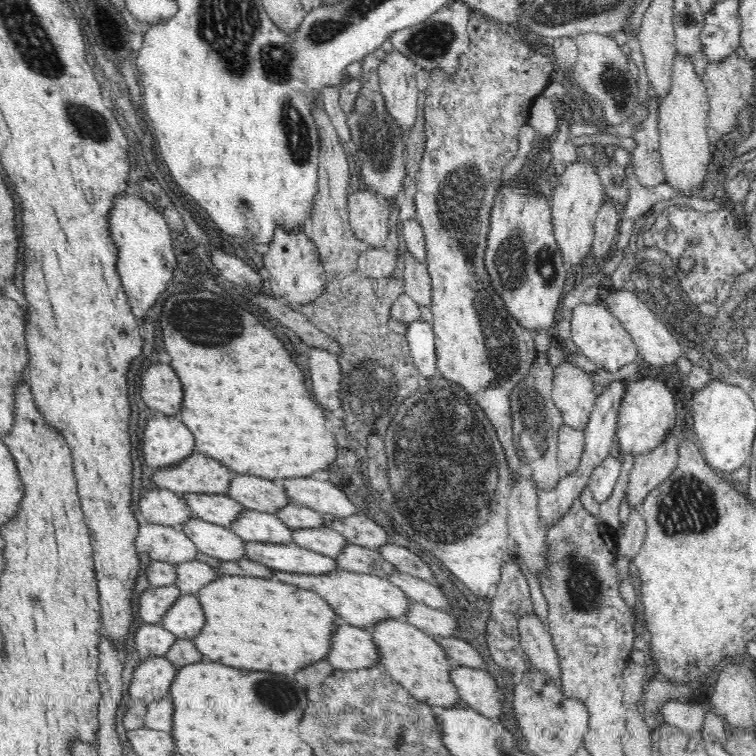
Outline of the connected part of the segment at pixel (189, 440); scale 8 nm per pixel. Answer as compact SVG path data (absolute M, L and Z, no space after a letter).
M178 416L148 418L142 432L142 452L150 468L176 466L194 450L193 434Z

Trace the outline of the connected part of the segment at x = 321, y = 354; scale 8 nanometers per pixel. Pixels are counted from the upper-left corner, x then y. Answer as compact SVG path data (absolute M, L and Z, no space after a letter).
M311 348L310 376L312 396L330 410L338 410L343 395L341 366L338 357L326 350Z

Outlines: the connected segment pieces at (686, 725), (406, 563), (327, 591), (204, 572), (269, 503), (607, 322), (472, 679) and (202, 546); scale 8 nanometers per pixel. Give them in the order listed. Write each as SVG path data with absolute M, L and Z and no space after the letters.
M667 700L661 706L663 722L691 733L702 730L705 712L705 706L692 706L683 700Z
M388 542L378 548L378 551L398 571L414 575L428 582L434 582L435 577L430 567L407 544L397 543L395 545L394 542Z
M336 569L318 576L273 570L272 578L315 592L330 604L332 611L344 622L363 629L370 630L373 624L384 619L405 620L408 608L410 608L411 601L405 595L405 592L402 592L387 578L380 578L376 575L355 573L342 569Z
M195 558L176 565L175 585L184 595L196 595L200 587L216 580L219 575L208 564Z
M236 475L230 482L227 495L246 509L275 514L291 500L278 480L254 475Z
M601 301L587 304L580 302L571 310L571 339L578 346L578 351L588 357L597 368L616 372L625 364L640 362L637 347L630 334Z
M454 664L449 675L463 705L473 708L482 716L499 720L504 696L488 671Z
M192 516L179 528L206 556L220 561L235 561L245 557L246 542L228 527Z

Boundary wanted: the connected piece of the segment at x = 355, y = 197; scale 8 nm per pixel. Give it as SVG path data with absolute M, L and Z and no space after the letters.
M362 188L348 196L349 223L355 237L370 247L386 245L389 205L373 190Z

